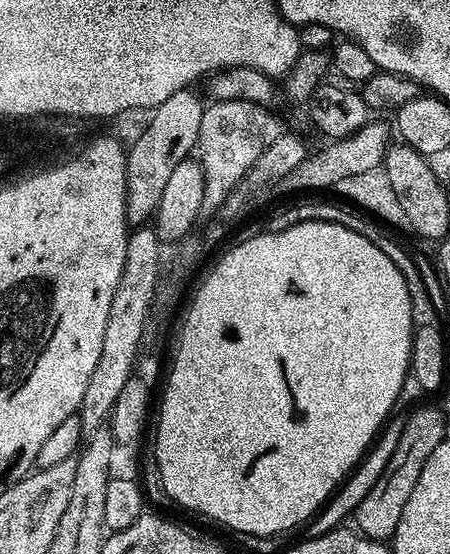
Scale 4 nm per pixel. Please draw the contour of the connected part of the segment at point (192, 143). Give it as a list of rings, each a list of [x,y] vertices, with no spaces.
[[[189,88],[176,91],[176,95],[168,95],[168,99],[164,99],[164,103],[157,105],[149,114],[150,122],[143,127],[142,134],[128,145],[126,220],[131,226],[147,224],[153,218],[172,171],[176,171],[178,164],[195,152],[204,101],[194,92],[193,88]]]

